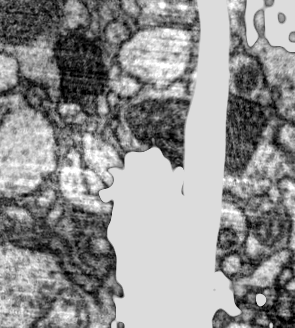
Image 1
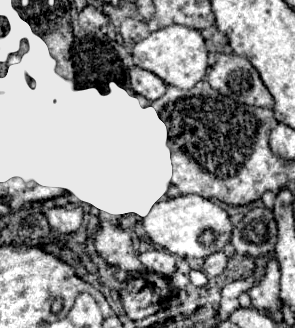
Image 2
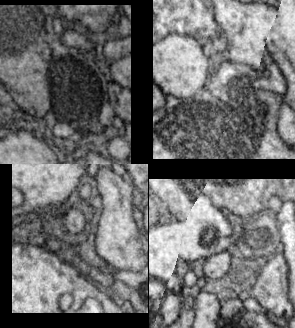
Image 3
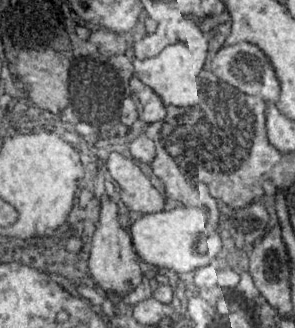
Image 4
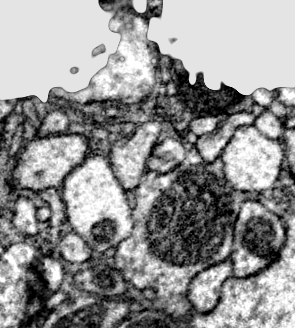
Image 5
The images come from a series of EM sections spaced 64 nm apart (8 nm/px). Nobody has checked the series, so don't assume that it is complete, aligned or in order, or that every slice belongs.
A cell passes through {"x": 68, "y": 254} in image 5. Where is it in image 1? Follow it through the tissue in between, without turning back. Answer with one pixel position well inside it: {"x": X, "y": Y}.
{"x": 231, "y": 265}

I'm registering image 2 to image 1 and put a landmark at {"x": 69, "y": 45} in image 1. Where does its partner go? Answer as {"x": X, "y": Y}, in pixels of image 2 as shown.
{"x": 86, "y": 44}

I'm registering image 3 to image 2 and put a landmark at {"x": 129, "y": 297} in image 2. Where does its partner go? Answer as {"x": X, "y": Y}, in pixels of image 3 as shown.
{"x": 136, "y": 294}

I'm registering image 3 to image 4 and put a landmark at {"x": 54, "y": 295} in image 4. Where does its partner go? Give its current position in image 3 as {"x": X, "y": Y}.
{"x": 60, "y": 278}

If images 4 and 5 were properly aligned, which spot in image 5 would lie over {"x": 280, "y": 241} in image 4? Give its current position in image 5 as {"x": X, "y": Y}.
{"x": 103, "y": 319}

